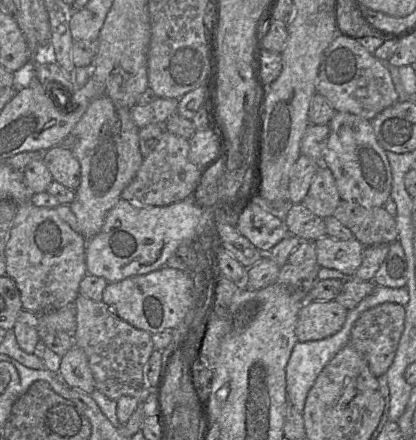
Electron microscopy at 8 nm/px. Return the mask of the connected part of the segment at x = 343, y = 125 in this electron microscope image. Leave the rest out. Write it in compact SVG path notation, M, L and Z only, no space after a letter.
M336 112L328 123L330 133L322 164L332 172L341 200L364 207L382 207L391 197L392 174L386 151L379 145L371 121L357 115Z

